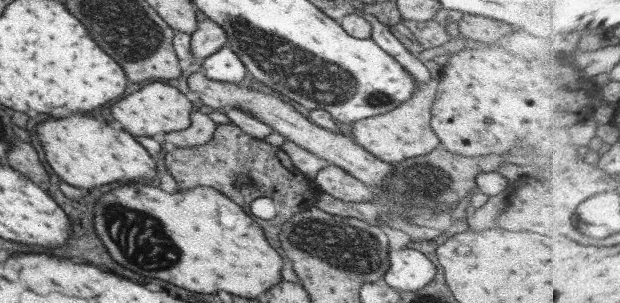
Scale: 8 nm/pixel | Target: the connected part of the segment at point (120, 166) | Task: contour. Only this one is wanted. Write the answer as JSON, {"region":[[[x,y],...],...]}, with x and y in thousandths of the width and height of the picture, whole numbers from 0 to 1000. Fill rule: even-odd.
{"region":[[[115,383],[76,396],[60,422],[73,495],[73,528],[108,607],[124,620],[153,620],[179,601],[215,601],[253,581],[252,528],[205,436],[185,429],[153,389]]]}

